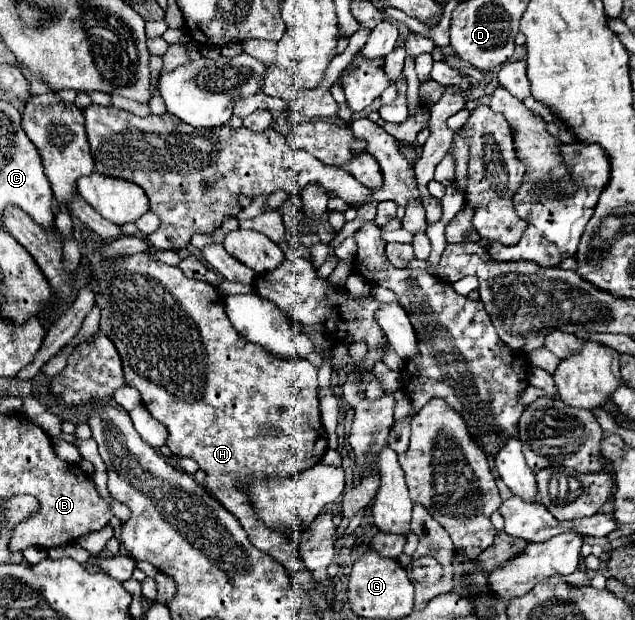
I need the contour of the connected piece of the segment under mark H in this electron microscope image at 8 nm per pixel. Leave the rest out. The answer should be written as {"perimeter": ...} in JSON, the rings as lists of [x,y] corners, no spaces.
{"perimeter":[[[82,230],[82,240],[86,244],[86,258],[90,260],[86,280],[90,282],[102,312],[100,330],[114,342],[122,358],[126,384],[142,394],[148,412],[168,428],[170,436],[166,446],[170,452],[198,462],[206,472],[206,488],[240,520],[250,542],[258,550],[282,564],[300,558],[300,538],[292,538],[298,532],[298,526],[290,526],[290,530],[282,532],[260,522],[244,488],[252,480],[290,478],[312,468],[324,456],[328,434],[318,412],[318,368],[306,358],[274,358],[274,354],[266,354],[262,346],[246,342],[230,324],[224,310],[224,298],[220,298],[212,284],[190,280],[178,266],[168,266],[148,252],[142,256],[106,258],[104,262],[92,234]]]}

